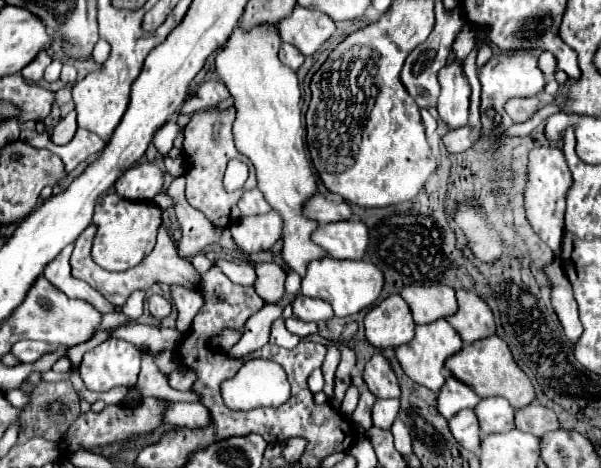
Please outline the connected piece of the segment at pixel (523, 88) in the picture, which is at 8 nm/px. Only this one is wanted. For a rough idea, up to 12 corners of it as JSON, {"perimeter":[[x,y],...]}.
{"perimeter":[[499,54],[479,68],[485,134],[505,126],[503,104],[545,86],[533,54]]}

